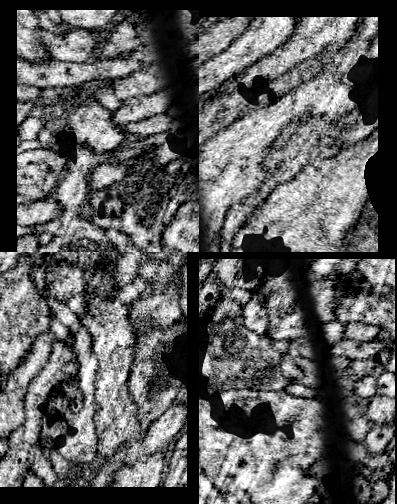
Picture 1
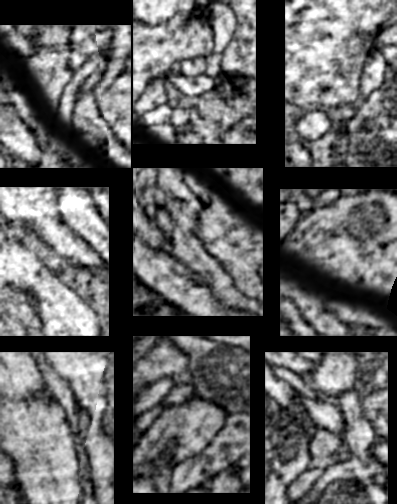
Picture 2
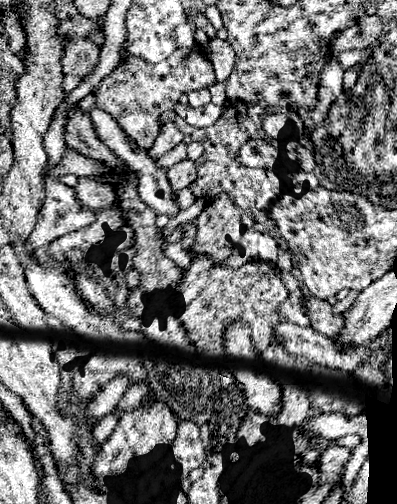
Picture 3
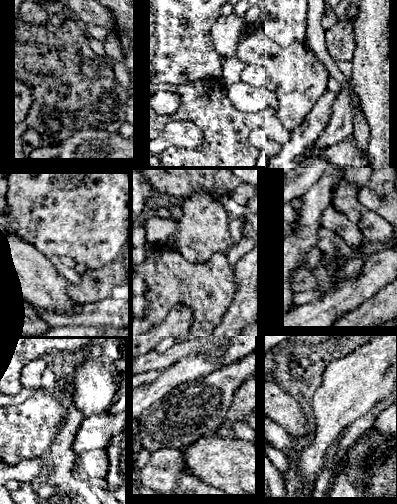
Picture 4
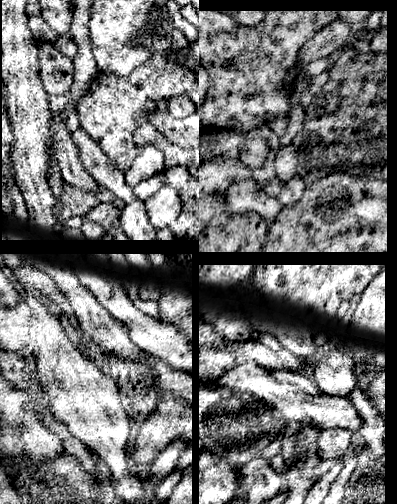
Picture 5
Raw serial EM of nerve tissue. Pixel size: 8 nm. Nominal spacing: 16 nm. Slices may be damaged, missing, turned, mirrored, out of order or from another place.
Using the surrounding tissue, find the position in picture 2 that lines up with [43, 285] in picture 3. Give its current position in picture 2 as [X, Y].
[75, 207]

